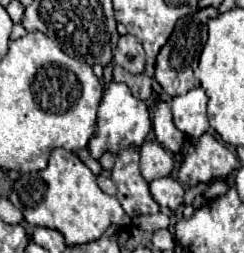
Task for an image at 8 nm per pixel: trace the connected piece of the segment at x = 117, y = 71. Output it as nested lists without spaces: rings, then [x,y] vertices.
[[[114,65],[114,81],[116,83],[126,83],[128,89],[132,91],[132,95],[142,99],[142,101],[152,97],[152,77],[148,77],[146,73],[132,75],[132,73],[126,73],[122,67]]]

